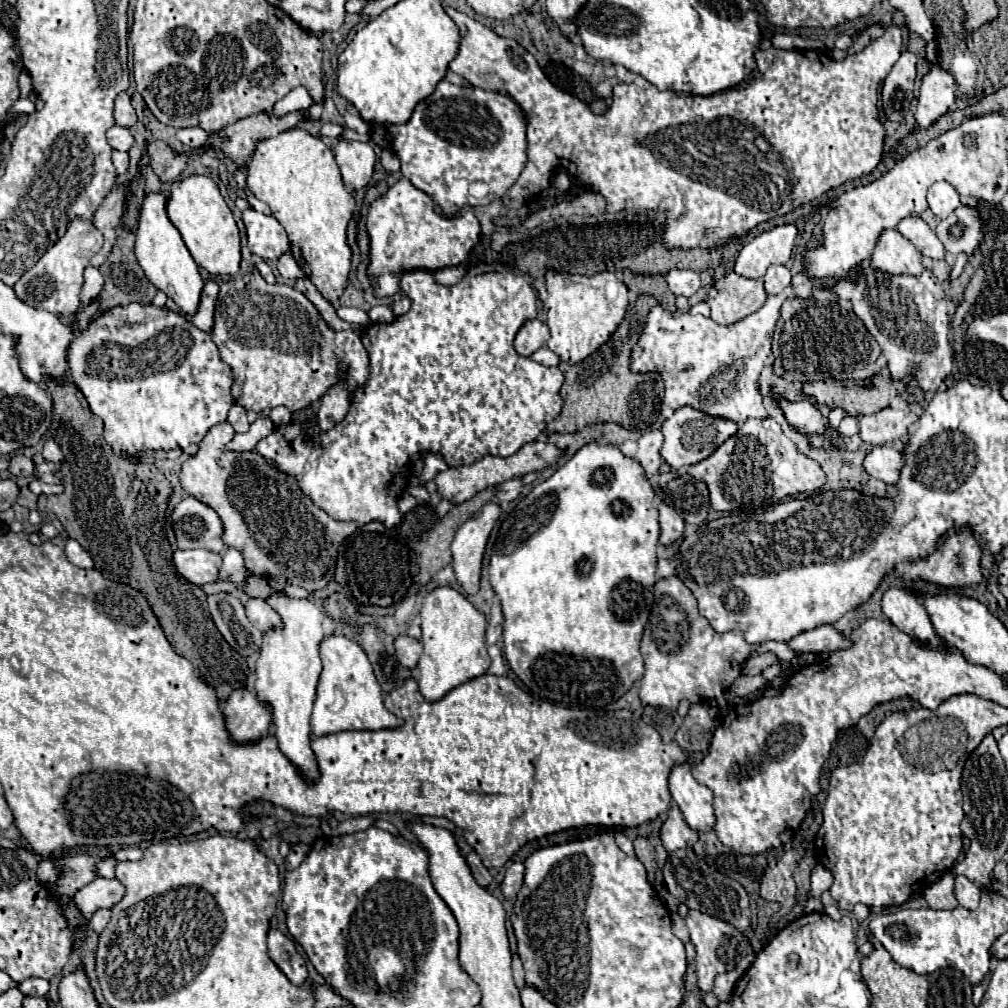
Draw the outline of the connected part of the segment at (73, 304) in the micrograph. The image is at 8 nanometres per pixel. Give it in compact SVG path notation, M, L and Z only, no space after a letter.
M73 219L65 235L45 251L45 255L15 283L15 293L21 301L35 309L45 309L55 315L75 313L81 305L81 287L83 273L91 257L101 249L103 233L87 219Z

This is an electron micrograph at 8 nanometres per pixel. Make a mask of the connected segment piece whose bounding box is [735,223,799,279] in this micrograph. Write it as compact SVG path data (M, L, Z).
M793 223L777 225L769 231L763 231L741 249L735 261L735 273L757 279L765 275L769 265L787 263L791 259L797 235L799 229Z

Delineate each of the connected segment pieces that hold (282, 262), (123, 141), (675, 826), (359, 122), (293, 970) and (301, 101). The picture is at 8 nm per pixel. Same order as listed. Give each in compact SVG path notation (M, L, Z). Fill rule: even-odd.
M291 255L281 257L277 261L277 269L279 269L279 273L281 273L283 279L299 279L299 277L305 277L303 269L299 269L299 265L295 263L295 259Z
M113 125L109 131L107 131L107 141L113 149L117 151L129 151L131 145L135 143L133 141L133 135L129 133L129 129L125 127L119 127L119 125Z
M671 807L667 813L667 819L661 827L661 841L663 847L667 851L675 851L675 849L685 849L685 847L693 847L699 839L699 833L695 829L691 829L679 807Z
M346 113L344 115L344 121L348 128L356 131L357 133L365 134L369 131L369 127L364 120L351 113Z
M269 929L269 957L293 985L303 985L303 981L307 979L305 959L297 955L295 943L279 929Z
M295 87L289 95L285 95L281 101L277 101L271 107L271 115L287 115L289 111L297 111L297 109L309 109L313 105L313 97L305 87Z

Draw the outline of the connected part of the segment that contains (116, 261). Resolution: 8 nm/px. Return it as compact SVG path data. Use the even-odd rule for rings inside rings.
M119 227L119 233L117 233L117 243L115 243L115 249L109 253L107 261L101 265L101 271L105 275L105 287L103 291L99 293L99 297L95 301L99 301L99 311L105 313L113 307L127 307L129 303L151 303L157 289L147 281L143 269L139 267L135 255L133 255L133 245L135 245L135 233L129 231L129 229L123 229ZM111 271L113 271L113 287L111 287Z

